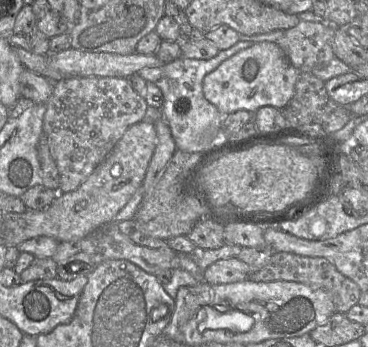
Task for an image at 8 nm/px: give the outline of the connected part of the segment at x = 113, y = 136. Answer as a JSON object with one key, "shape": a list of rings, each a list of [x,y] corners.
{"shape":[[[73,77],[53,83],[43,134],[58,168],[59,192],[68,193],[76,190],[105,160],[130,126],[144,120],[148,104],[127,78]]]}

